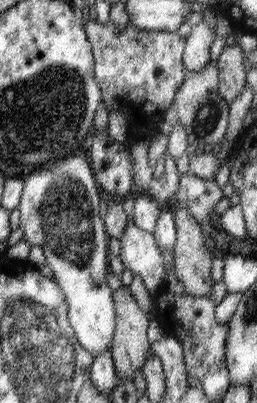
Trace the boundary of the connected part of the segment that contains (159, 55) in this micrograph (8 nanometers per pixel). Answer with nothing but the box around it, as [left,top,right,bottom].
[86,20,186,125]

